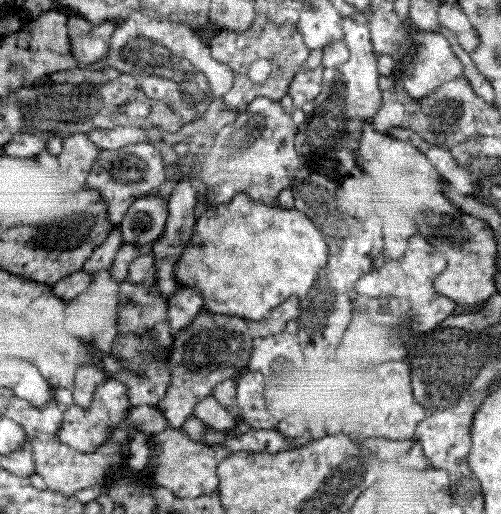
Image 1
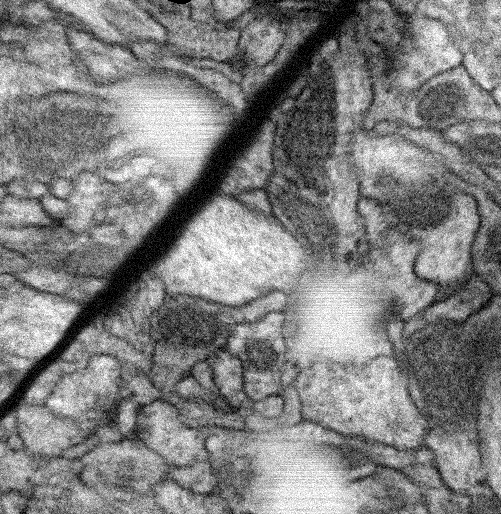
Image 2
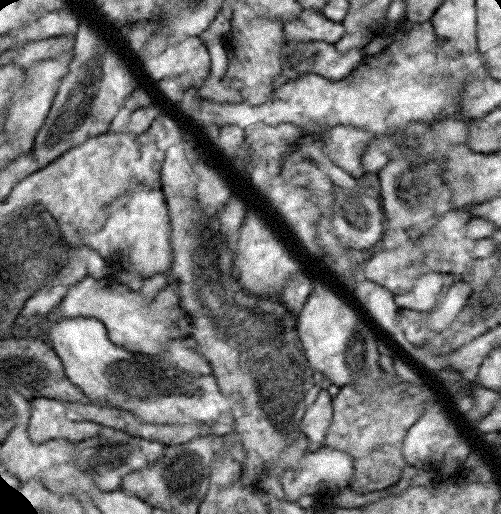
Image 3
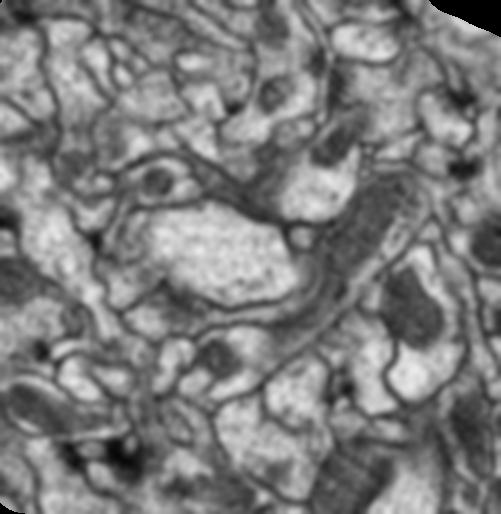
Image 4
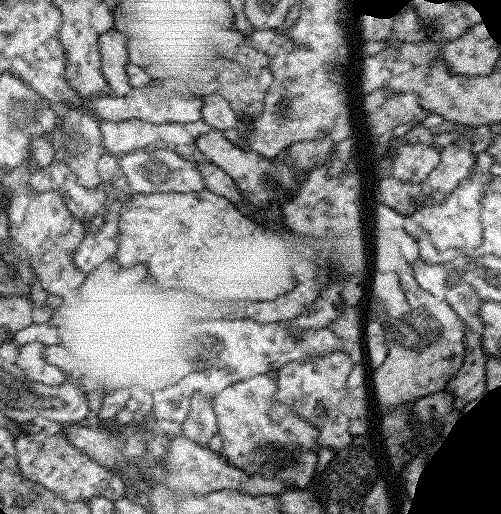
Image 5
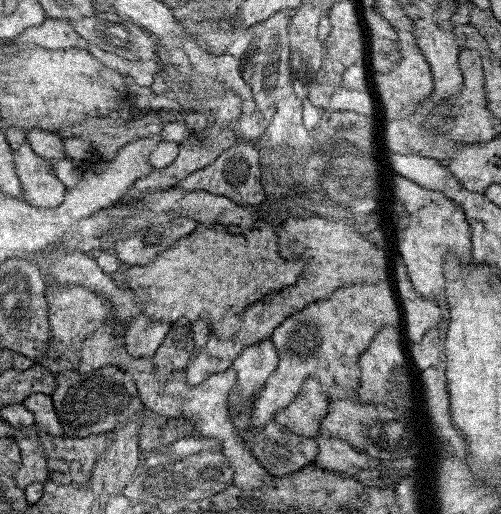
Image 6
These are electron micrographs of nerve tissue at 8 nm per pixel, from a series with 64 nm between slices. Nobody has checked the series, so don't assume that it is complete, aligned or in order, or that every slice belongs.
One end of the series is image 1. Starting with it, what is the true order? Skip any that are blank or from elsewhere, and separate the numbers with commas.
1, 2, 3, 4, 5, 6

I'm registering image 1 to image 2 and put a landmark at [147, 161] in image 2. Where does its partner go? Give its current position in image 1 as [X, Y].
[137, 133]

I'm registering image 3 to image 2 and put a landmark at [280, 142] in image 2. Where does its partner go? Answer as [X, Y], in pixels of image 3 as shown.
[304, 365]

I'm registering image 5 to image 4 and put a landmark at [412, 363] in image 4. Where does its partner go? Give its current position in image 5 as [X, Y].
[399, 371]

